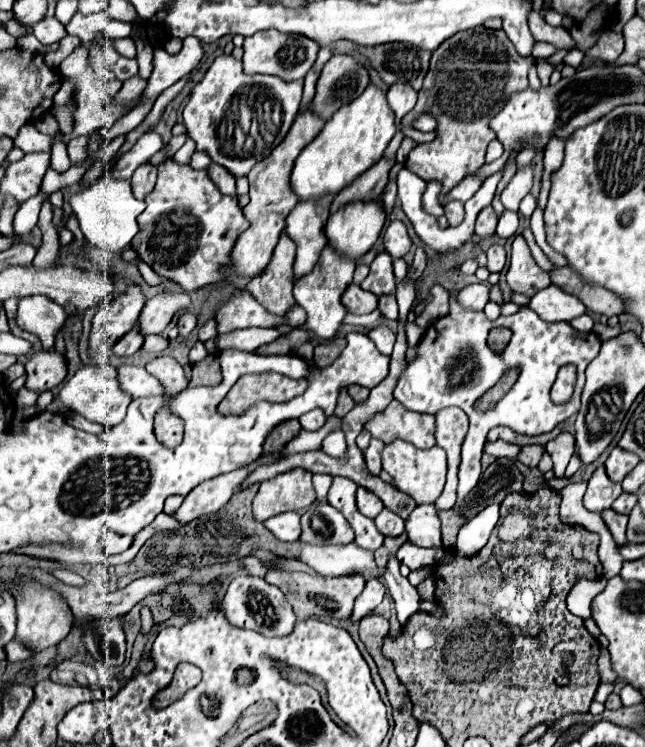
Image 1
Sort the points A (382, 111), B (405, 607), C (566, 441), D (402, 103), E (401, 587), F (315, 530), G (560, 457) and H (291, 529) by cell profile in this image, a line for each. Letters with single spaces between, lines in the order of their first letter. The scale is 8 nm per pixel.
A
B E
C G
D
F
H

